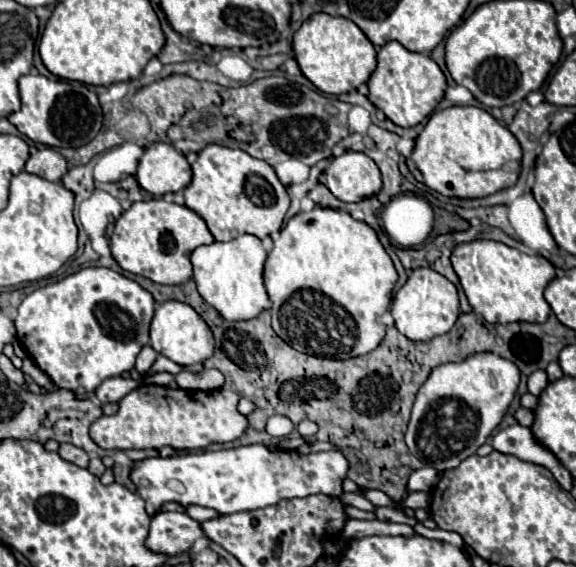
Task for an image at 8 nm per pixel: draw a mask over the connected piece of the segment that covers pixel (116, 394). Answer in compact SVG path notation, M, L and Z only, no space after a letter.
M106 378L98 388L96 388L96 396L102 404L106 402L120 402L128 392L132 392L134 388L138 388L138 380L134 378Z

